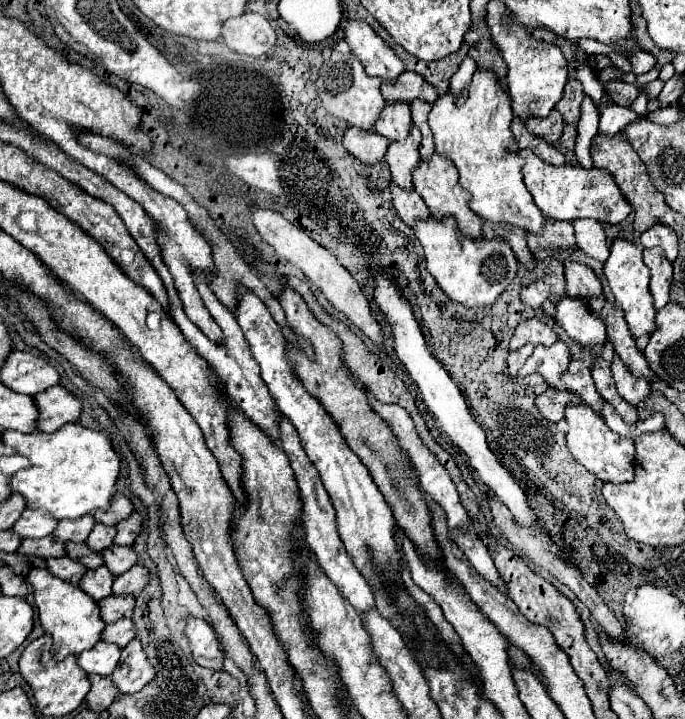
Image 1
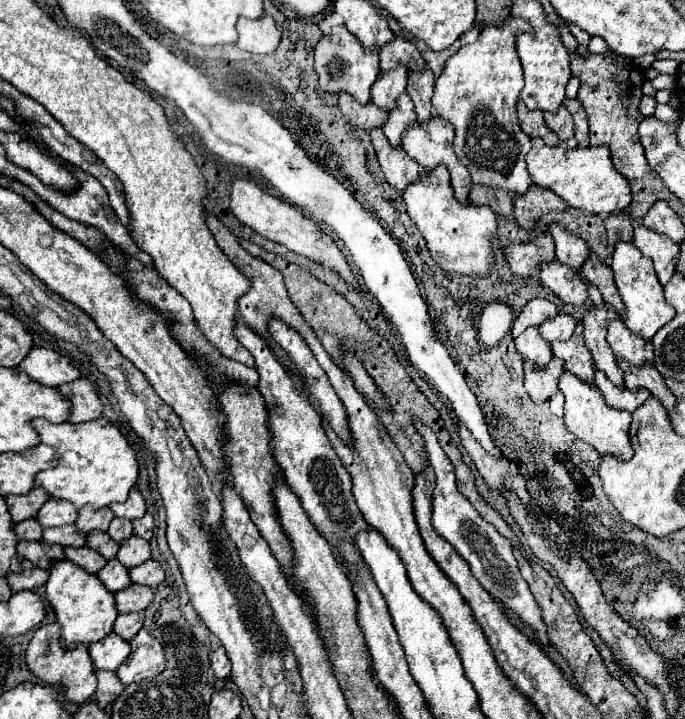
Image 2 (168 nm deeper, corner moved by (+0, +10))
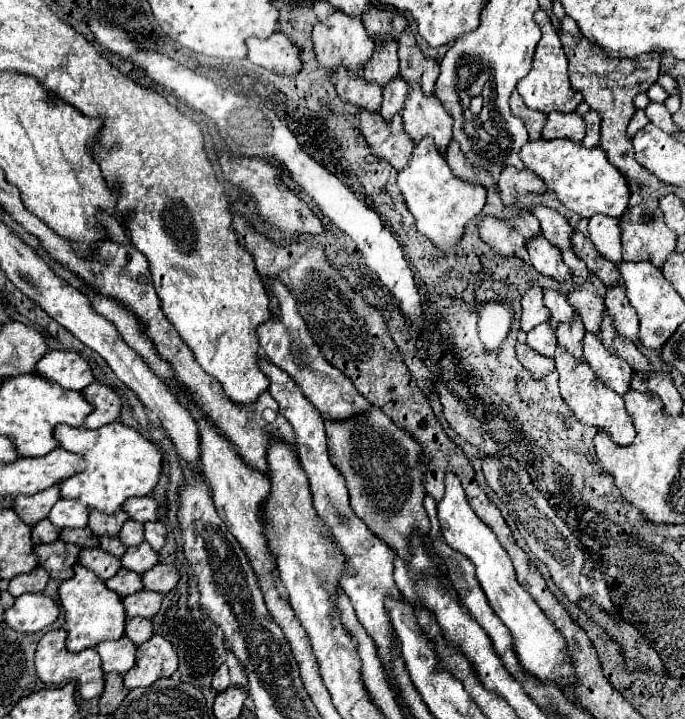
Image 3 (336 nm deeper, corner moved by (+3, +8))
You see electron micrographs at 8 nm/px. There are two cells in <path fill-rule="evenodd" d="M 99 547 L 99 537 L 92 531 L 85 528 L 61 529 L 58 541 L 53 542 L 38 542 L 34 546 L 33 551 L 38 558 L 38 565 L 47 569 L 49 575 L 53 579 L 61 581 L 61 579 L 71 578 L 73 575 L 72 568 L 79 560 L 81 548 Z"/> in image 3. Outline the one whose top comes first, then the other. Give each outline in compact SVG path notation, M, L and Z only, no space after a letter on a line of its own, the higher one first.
M85 528L61 529L59 540L65 543L76 544L80 548L99 547L99 537Z
M62 540L53 542L38 542L33 551L38 558L38 565L47 569L53 579L71 578L72 568L79 560L80 546L65 543Z

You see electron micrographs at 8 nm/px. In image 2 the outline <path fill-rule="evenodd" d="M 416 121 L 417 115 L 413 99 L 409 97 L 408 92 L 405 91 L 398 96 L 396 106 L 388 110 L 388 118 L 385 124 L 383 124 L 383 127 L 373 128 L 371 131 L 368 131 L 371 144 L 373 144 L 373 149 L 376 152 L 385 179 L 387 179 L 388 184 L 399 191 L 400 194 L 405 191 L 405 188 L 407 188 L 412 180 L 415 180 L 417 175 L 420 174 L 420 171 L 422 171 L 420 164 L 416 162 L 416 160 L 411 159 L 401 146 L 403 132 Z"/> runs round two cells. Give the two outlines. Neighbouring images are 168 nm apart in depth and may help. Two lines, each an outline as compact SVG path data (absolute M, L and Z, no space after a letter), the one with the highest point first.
M403 92L396 100L396 106L388 110L388 118L382 131L392 146L401 146L402 134L417 121L413 99L408 92Z
M382 127L373 128L368 134L385 179L392 188L400 194L403 193L412 180L420 174L422 167L404 152L402 146L392 146L384 136Z

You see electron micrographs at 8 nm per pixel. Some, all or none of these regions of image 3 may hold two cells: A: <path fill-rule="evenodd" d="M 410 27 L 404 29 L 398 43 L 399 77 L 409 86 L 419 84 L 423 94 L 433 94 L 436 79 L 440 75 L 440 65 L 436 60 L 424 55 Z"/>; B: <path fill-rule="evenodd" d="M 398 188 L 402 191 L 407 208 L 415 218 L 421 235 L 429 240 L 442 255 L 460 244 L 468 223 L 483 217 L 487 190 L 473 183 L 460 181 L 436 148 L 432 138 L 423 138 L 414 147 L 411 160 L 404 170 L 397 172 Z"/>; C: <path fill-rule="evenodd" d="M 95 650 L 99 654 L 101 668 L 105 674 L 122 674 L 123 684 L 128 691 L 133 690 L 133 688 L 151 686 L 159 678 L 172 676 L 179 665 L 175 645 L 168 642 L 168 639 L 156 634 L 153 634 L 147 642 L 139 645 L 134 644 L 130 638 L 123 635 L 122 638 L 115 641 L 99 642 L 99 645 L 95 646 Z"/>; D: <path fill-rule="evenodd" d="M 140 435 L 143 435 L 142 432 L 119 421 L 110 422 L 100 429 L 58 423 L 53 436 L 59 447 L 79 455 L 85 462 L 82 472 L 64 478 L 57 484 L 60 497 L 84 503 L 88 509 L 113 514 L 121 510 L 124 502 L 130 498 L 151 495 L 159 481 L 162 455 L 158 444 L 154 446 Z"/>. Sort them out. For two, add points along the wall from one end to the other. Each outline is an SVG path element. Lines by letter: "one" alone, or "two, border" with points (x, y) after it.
A: one
B: one
C: two, border (137, 645), (134, 664), (122, 674)
D: one

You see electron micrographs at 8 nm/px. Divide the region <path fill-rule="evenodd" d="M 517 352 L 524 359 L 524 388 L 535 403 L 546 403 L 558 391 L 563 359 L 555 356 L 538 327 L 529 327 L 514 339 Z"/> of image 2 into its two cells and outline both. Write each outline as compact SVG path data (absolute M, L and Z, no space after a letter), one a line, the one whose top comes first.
M529 327L525 332L514 339L517 352L522 359L529 360L531 363L543 368L553 359L553 352L549 342L543 339L538 327Z
M555 355L543 368L539 368L529 360L524 360L524 388L535 403L546 403L555 396L563 369L563 359Z

